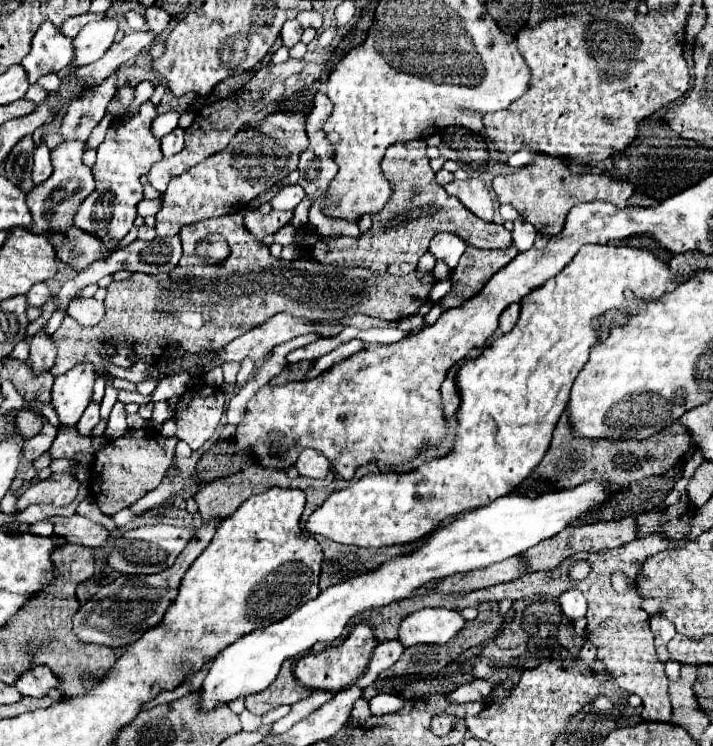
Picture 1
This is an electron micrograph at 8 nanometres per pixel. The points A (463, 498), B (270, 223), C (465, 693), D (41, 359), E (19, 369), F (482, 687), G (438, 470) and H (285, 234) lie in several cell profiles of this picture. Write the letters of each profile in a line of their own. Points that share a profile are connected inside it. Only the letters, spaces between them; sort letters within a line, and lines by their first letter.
A G
B
C F
D
E
H

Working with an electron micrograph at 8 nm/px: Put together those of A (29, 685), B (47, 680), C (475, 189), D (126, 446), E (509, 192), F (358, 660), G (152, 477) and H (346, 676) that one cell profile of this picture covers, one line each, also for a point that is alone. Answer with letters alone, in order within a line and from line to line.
A B
C
D G
E
F H

